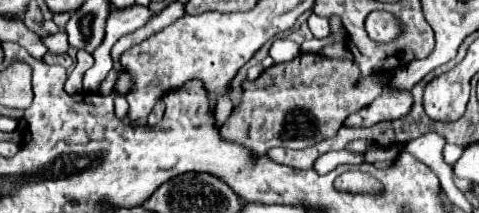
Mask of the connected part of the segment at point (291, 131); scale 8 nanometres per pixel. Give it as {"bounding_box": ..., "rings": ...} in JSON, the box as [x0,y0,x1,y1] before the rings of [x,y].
{"bounding_box":[222,53,384,153],"rings":[[[300,53],[290,63],[280,63],[264,69],[264,73],[256,81],[242,83],[242,99],[240,105],[232,109],[230,117],[222,125],[222,137],[234,143],[240,143],[256,153],[264,153],[264,145],[304,145],[312,147],[322,139],[330,139],[336,131],[344,125],[344,121],[356,113],[358,109],[366,107],[380,95],[380,79],[384,75],[376,73],[370,77],[360,79],[360,71],[354,61],[348,59],[330,59],[316,53]]]}

